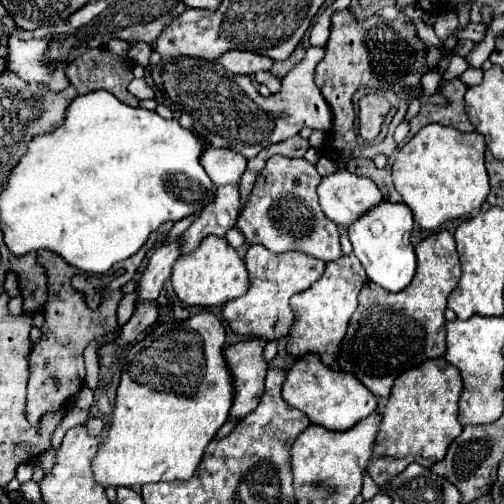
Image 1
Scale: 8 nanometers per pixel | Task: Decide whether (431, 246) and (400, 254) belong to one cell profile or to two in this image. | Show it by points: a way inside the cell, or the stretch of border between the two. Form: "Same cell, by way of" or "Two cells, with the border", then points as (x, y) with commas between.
Two cells, with the border (369, 280), (383, 287), (386, 291), (390, 291), (390, 293), (399, 293), (402, 289), (406, 289), (414, 280), (416, 274), (417, 257), (415, 245)

